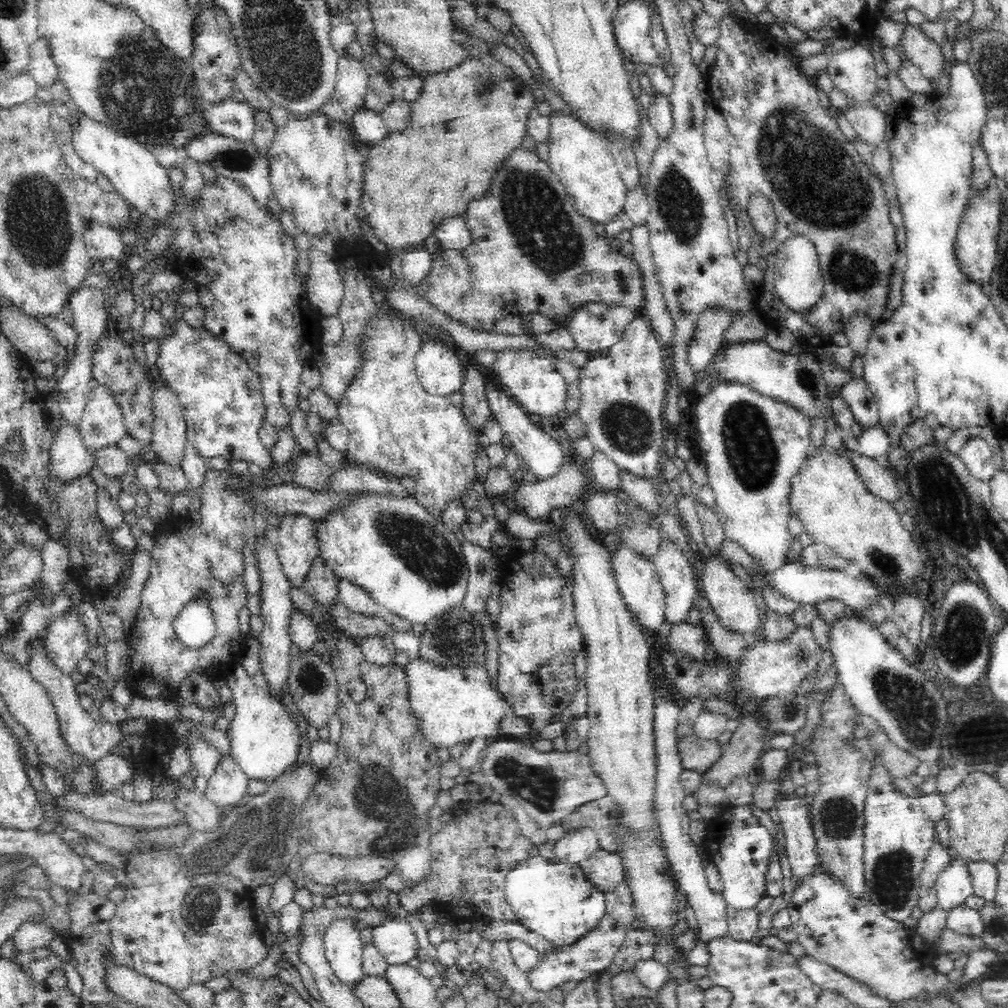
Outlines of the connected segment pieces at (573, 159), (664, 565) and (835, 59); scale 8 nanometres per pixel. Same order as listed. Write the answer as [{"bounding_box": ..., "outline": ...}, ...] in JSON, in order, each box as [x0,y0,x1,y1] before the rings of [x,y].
[{"bounding_box":[547,112,629,224],"outline":[[[552,112],[550,115],[549,159],[547,163],[558,175],[558,180],[566,187],[566,192],[574,198],[576,210],[594,224],[612,222],[625,209],[629,190],[620,178],[610,142],[599,137],[574,116]]]},{"bounding_box":[653,541,700,624],"outline":[[[662,541],[653,565],[665,592],[665,616],[671,624],[686,622],[700,593],[700,579],[694,565],[674,543]]]},{"bounding_box":[827,40,878,102],"outline":[[[856,40],[855,46],[830,56],[827,71],[834,86],[857,102],[870,101],[877,92],[878,75],[870,49]]]}]

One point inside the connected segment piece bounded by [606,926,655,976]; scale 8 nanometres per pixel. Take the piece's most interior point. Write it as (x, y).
(638, 946)

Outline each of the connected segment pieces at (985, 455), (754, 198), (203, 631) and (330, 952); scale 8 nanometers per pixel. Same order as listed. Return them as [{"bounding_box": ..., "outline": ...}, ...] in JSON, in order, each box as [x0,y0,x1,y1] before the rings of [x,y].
[{"bounding_box":[958,437,996,482],"outline":[[[970,437],[958,452],[959,457],[965,464],[972,477],[983,482],[990,482],[996,474],[996,464],[992,462],[992,450],[984,439]]]},{"bounding_box":[747,192,777,239],"outline":[[[754,192],[748,200],[747,212],[754,230],[760,237],[771,239],[777,229],[777,216],[773,202],[761,192]]]},{"bounding_box":[173,599,216,648],"outline":[[[202,599],[184,607],[173,625],[177,637],[188,648],[202,648],[214,635],[216,626],[210,609],[202,604]]]},{"bounding_box":[323,917,366,990],"outline":[[[343,917],[334,919],[323,933],[325,958],[342,985],[354,990],[366,974],[362,969],[361,930]]]}]

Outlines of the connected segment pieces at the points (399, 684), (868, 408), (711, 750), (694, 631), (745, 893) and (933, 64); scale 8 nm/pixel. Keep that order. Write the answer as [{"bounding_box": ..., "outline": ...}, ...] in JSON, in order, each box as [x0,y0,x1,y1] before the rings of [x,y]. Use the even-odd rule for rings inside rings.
[{"bounding_box":[284,622,442,898],"outline":[[[330,622],[320,623],[317,628],[319,637],[312,651],[320,654],[335,672],[339,690],[336,715],[341,721],[341,735],[335,757],[324,769],[323,777],[314,785],[312,794],[306,799],[304,810],[300,813],[300,836],[303,838],[300,838],[300,848],[296,856],[284,872],[288,872],[294,880],[295,890],[306,888],[312,895],[318,894],[325,898],[336,897],[344,892],[354,895],[361,891],[368,895],[375,885],[399,894],[425,882],[429,876],[432,861],[429,845],[434,832],[429,824],[429,811],[436,805],[442,785],[438,747],[421,731],[419,716],[414,716],[409,708],[409,684],[404,666],[394,662],[386,666],[370,664],[361,651],[361,645],[350,639],[349,635],[339,632]],[[354,680],[361,680],[367,687],[363,701],[356,702],[350,696],[348,684]],[[318,853],[338,857],[384,856],[397,863],[390,877],[382,878],[376,884],[338,884],[322,888],[311,883],[301,869],[308,856]]]},{"bounding_box":[830,379,879,429],"outline":[[[853,379],[841,387],[830,387],[830,395],[839,394],[851,409],[855,422],[863,429],[879,422],[879,409],[868,384],[862,379]]]},{"bounding_box":[677,734,725,774],"outline":[[[694,734],[680,739],[677,747],[684,768],[700,774],[710,770],[725,752],[724,746],[720,747],[716,739],[703,739]]]},{"bounding_box":[668,624,708,661],"outline":[[[682,624],[674,628],[672,646],[668,646],[668,650],[683,653],[684,656],[696,661],[702,661],[708,645],[706,633],[701,626],[698,628],[698,625]]]},{"bounding_box":[703,805,774,910],"outline":[[[749,805],[728,808],[708,824],[710,832],[703,849],[722,877],[726,903],[736,910],[754,908],[767,896],[766,878],[774,850],[770,832],[760,824]]]},{"bounding_box":[901,24,946,81],"outline":[[[908,24],[904,29],[901,45],[905,55],[922,71],[924,77],[935,81],[944,73],[942,70],[946,60],[942,54],[942,47],[924,35],[916,25]]]}]

